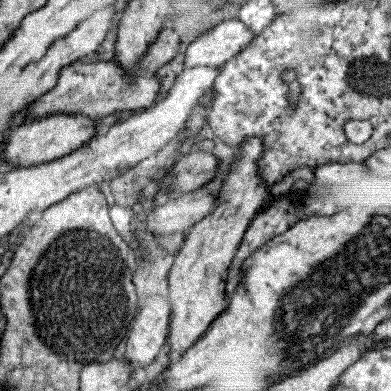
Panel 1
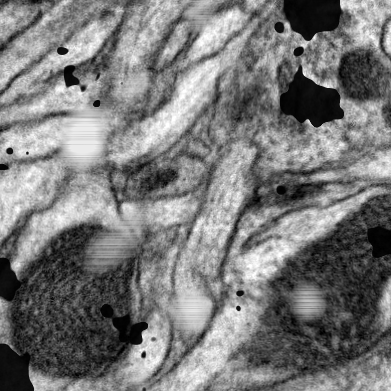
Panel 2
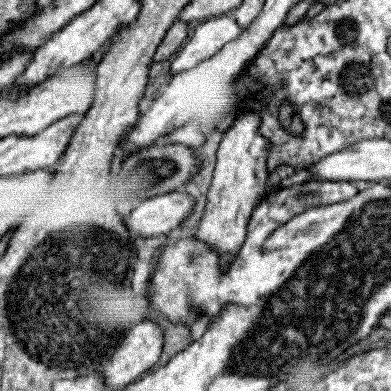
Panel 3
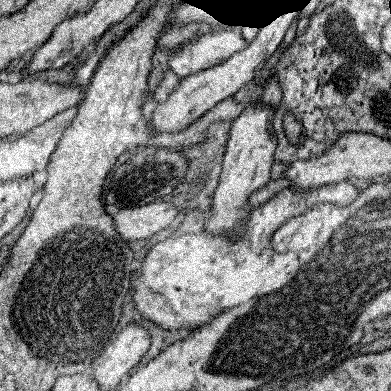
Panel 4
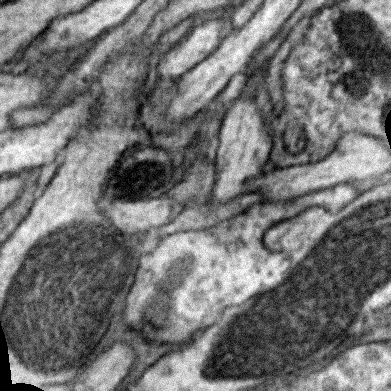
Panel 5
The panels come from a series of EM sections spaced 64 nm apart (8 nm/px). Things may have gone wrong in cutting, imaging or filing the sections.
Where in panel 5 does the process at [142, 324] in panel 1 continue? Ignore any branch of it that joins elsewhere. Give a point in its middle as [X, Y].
[98, 384]

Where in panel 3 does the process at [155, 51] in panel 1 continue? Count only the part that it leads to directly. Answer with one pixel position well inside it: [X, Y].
[177, 34]

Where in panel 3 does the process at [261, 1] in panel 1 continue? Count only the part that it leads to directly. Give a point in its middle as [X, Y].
[253, 7]

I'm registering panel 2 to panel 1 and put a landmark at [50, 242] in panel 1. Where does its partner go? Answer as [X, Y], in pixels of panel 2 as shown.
[47, 249]

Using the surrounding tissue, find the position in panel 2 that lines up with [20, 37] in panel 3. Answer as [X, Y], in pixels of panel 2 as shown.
[17, 42]

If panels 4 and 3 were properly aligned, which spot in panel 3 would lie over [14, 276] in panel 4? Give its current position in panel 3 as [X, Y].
[2, 275]

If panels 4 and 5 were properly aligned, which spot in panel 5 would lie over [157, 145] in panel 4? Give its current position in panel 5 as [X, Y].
[155, 145]

